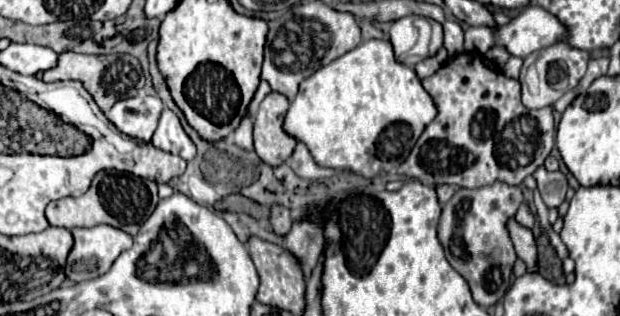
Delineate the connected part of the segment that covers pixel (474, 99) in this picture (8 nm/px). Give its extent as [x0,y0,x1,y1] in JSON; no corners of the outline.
[398,55,554,187]

